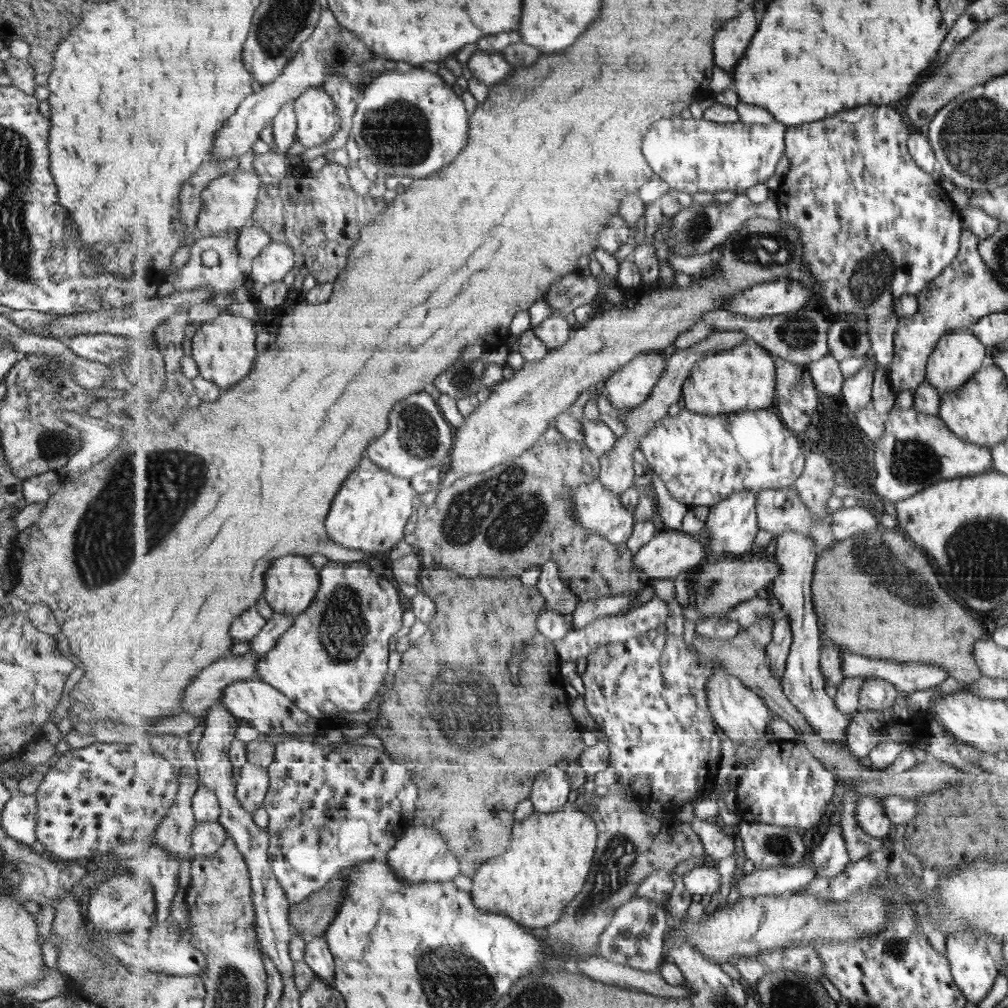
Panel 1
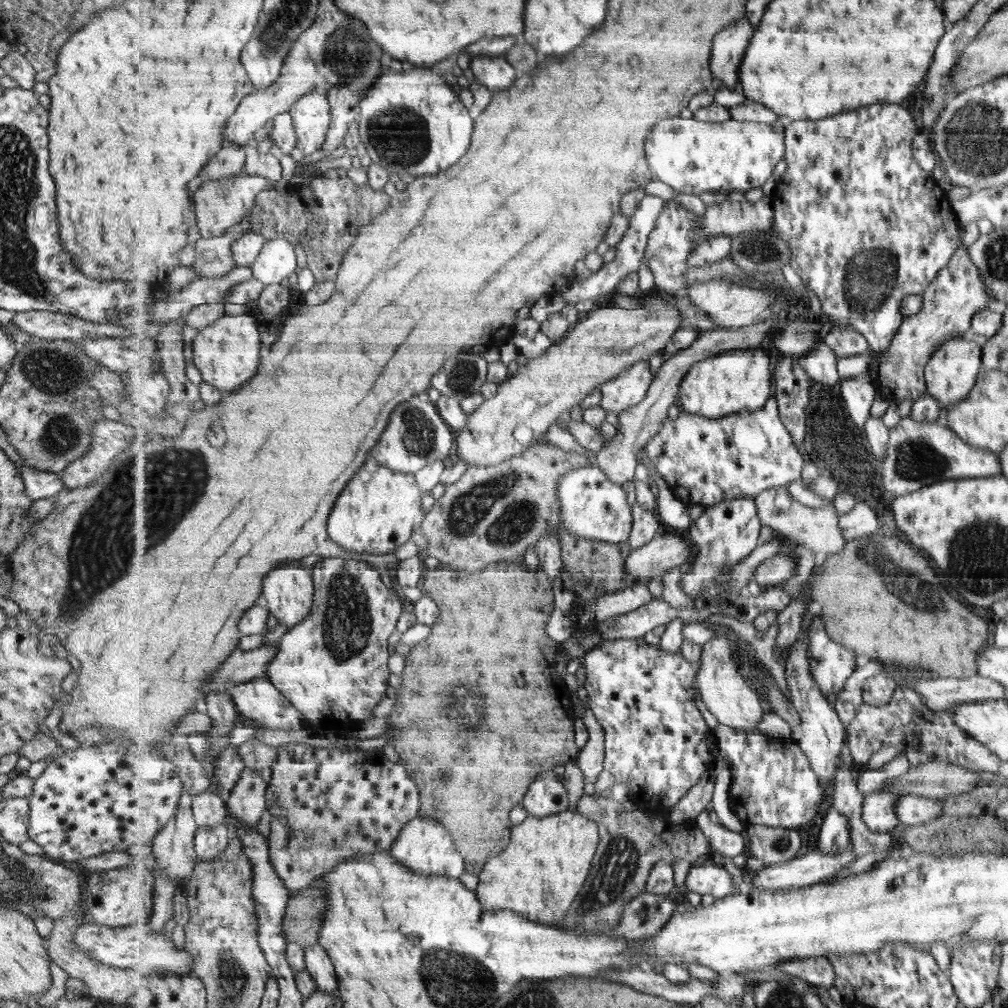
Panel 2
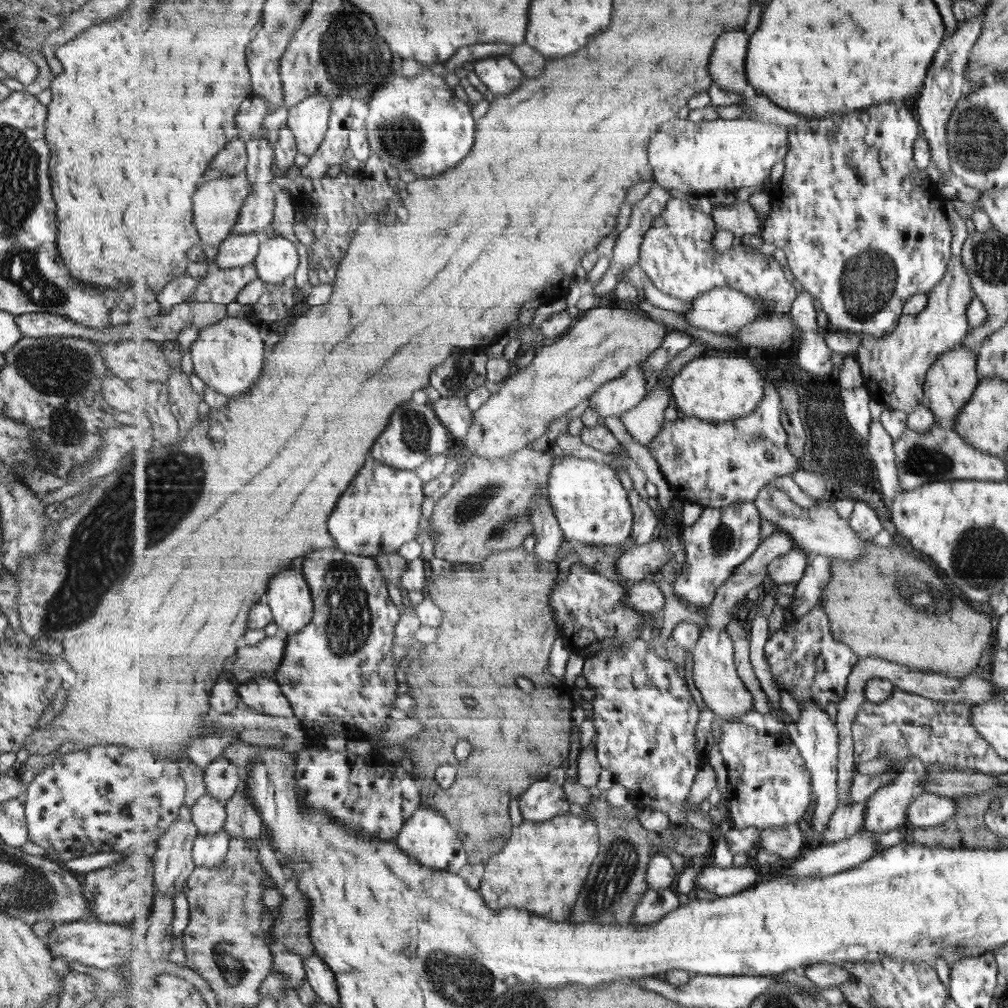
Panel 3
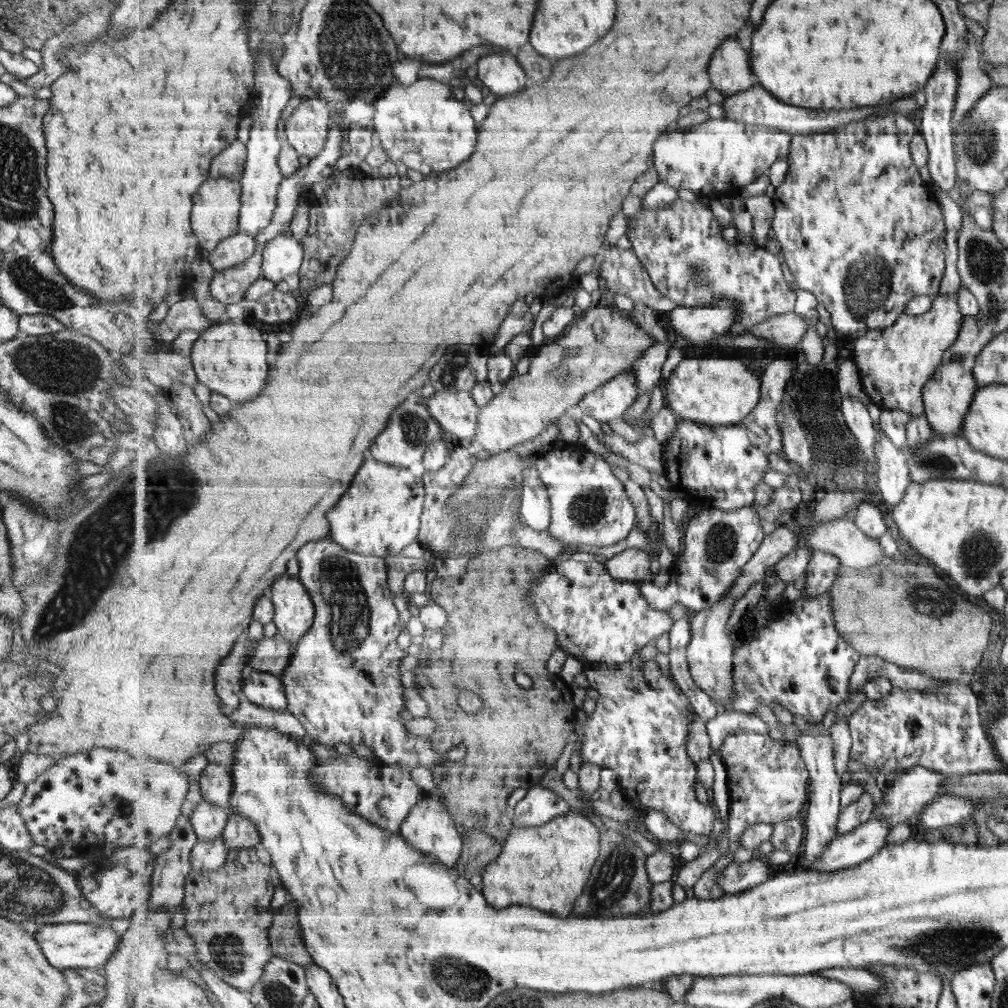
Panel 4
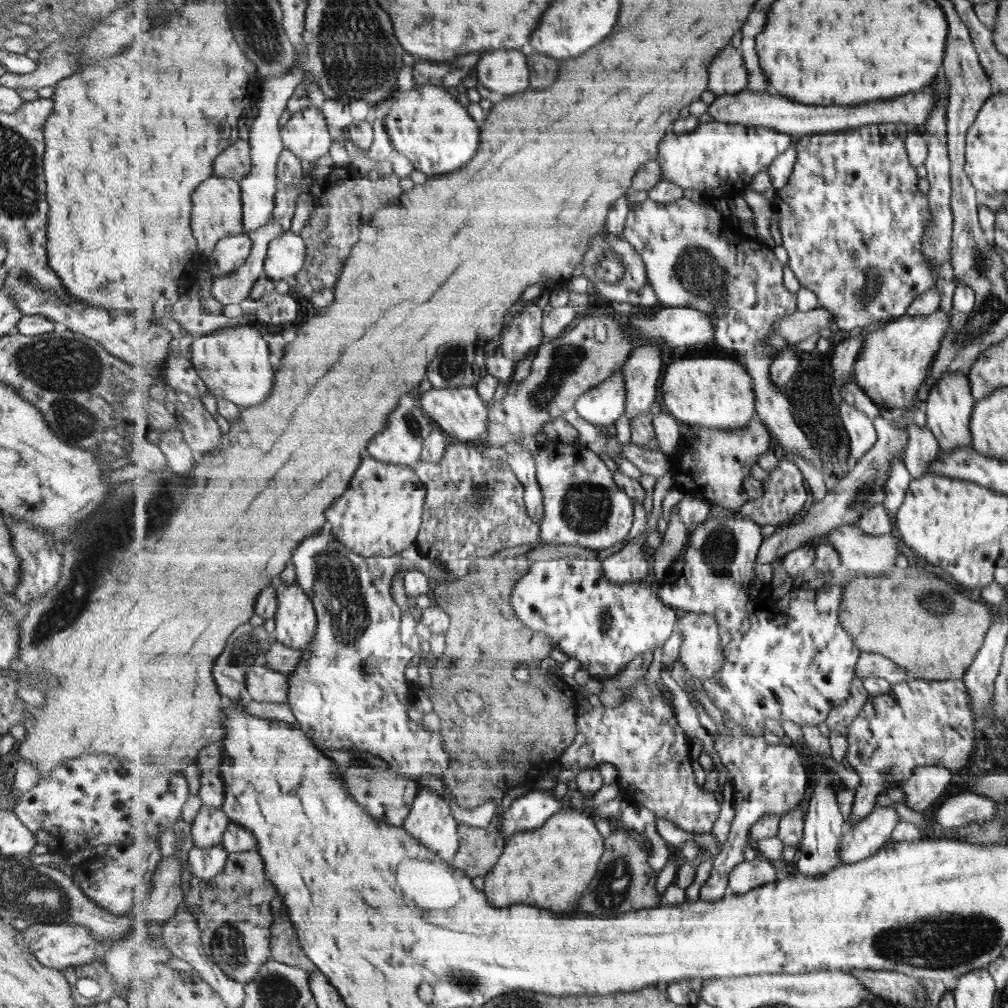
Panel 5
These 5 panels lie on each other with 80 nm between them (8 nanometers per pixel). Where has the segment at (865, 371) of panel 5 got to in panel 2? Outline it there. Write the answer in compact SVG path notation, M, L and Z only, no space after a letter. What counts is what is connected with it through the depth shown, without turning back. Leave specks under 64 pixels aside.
M975 222L962 228L962 246L955 252L950 263L939 273L927 290L922 294L924 305L919 314L904 316L901 327L891 348L881 352L873 351L873 362L869 370L877 393L883 392L885 399L893 403L915 403L927 393L926 367L937 350L949 340L960 338L967 330L972 329L975 316L985 307L995 308L994 300L982 283L978 265L971 260L970 246L981 236Z

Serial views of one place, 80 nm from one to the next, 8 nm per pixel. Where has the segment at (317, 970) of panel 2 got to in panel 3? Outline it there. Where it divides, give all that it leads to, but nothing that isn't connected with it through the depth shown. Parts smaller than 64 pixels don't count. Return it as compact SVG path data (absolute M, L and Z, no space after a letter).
M315 952L313 956L305 958L304 967L308 984L317 994L317 998L329 1006L340 1006L341 995L339 994L336 974L322 959L322 956Z

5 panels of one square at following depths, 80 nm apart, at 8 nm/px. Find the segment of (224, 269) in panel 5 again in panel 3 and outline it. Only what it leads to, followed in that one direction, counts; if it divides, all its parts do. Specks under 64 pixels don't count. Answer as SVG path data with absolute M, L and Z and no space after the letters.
M263 234L229 235L221 244L216 264L221 269L236 269L255 262Z

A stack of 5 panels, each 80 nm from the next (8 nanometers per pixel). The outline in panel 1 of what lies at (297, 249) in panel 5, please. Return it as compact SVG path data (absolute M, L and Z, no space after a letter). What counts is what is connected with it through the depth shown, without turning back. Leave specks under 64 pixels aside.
M272 240L253 260L249 279L264 285L281 281L295 268L295 261L293 246L285 241Z

